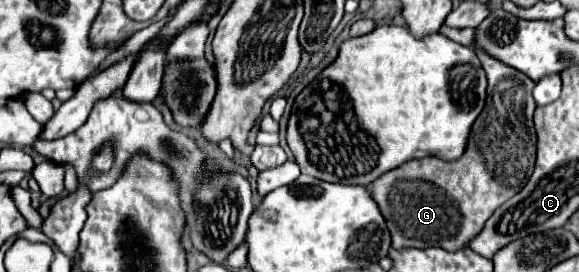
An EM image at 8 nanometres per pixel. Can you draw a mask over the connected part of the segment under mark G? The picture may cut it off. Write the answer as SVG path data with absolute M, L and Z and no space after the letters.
M478 54L478 58L488 78L486 106L470 130L470 138L464 154L452 162L440 158L408 160L402 166L382 174L380 178L376 178L366 186L366 190L370 190L370 196L382 210L394 248L440 246L448 252L462 250L464 246L470 244L472 238L476 238L482 232L484 222L494 214L494 210L500 208L514 194L518 194L526 186L530 174L534 172L534 162L536 162L536 130L534 130L536 102L532 98L534 82L518 70L510 70L494 58L486 58L486 54Z

